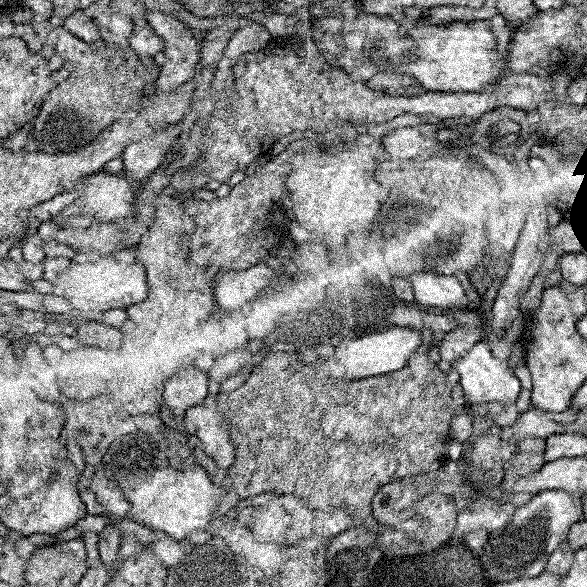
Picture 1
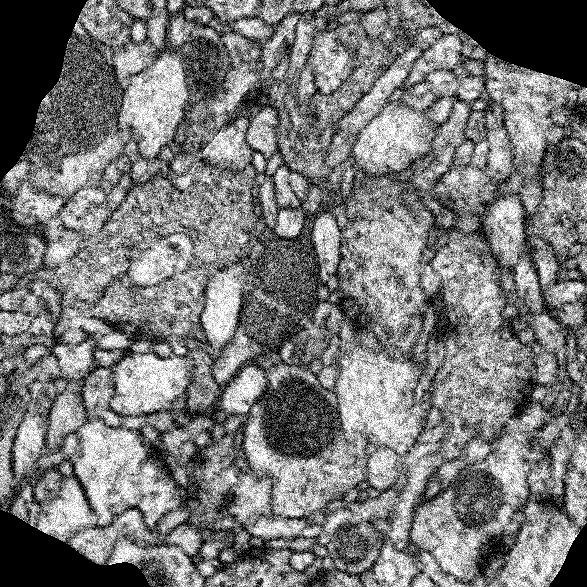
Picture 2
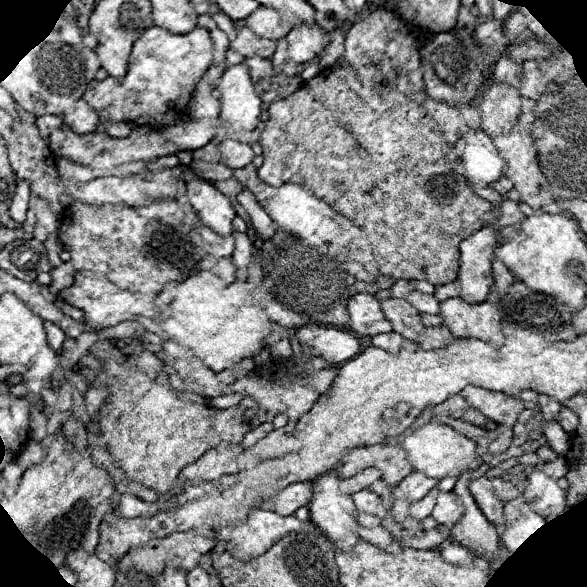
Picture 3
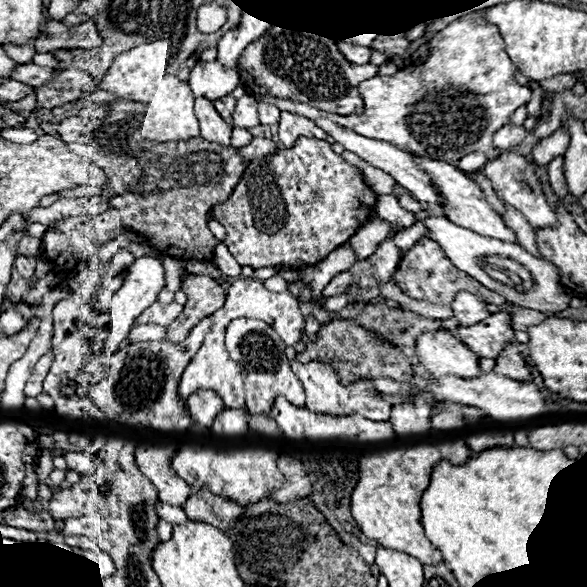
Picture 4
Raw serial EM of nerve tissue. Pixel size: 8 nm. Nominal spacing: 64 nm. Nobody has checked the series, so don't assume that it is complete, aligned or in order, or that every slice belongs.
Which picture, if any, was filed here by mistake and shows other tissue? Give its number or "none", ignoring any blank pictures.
4

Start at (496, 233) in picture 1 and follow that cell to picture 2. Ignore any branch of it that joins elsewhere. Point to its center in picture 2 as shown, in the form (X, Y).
(222, 492)

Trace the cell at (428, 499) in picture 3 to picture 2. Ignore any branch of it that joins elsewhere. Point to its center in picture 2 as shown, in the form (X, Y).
(469, 90)

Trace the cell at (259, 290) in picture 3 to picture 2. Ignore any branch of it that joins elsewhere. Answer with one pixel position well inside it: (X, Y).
(372, 396)

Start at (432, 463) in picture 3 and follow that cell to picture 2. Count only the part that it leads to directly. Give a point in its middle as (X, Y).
(386, 145)

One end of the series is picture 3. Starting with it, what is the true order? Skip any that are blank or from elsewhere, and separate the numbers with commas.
3, 1, 2

